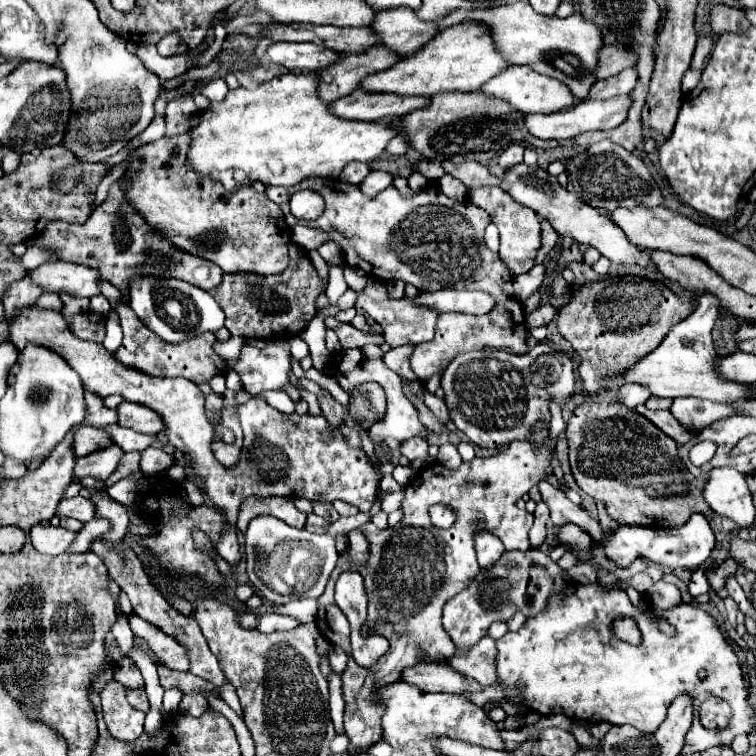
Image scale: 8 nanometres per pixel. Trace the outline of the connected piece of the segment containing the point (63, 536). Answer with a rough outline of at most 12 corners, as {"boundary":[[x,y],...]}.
{"boundary":[[34,525],[32,545],[44,555],[64,553],[76,533]]}

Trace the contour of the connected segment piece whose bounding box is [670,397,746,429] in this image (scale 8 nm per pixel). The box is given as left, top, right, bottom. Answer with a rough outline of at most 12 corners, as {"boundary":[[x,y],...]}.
{"boundary":[[678,397],[672,415],[688,429],[746,415],[726,403]]}

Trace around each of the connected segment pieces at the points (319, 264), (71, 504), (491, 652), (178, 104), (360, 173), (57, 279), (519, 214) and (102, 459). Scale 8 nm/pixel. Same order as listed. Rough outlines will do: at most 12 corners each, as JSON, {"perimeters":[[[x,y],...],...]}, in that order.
{"perimeters":[[[317,250],[308,252],[308,257],[322,282],[327,284],[329,270],[326,261]],[[76,495],[58,503],[58,517],[88,523],[94,517],[90,499]],[[496,641],[456,651],[448,661],[480,685],[496,685]],[[190,93],[166,105],[166,137],[190,129],[190,113],[196,111]],[[350,163],[340,181],[360,185],[368,173],[366,163]],[[66,261],[46,263],[30,277],[44,291],[100,295],[100,273]],[[500,187],[468,199],[500,229],[500,259],[514,275],[534,267],[542,247],[538,215]],[[118,445],[78,457],[72,475],[104,483],[124,451]]]}

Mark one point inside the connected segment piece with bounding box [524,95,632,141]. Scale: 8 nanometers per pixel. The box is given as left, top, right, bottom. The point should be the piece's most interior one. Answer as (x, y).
(601, 113)

